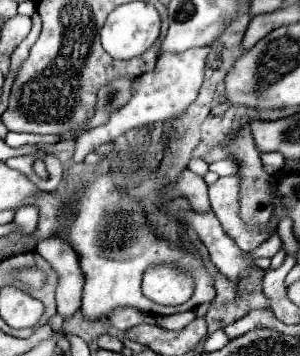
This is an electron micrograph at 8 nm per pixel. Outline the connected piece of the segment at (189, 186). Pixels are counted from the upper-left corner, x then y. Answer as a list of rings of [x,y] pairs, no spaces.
[[[185,169],[177,185],[167,193],[167,197],[185,197],[189,201],[195,213],[207,213],[212,211],[208,198],[208,185],[202,177],[199,177],[193,171]]]

